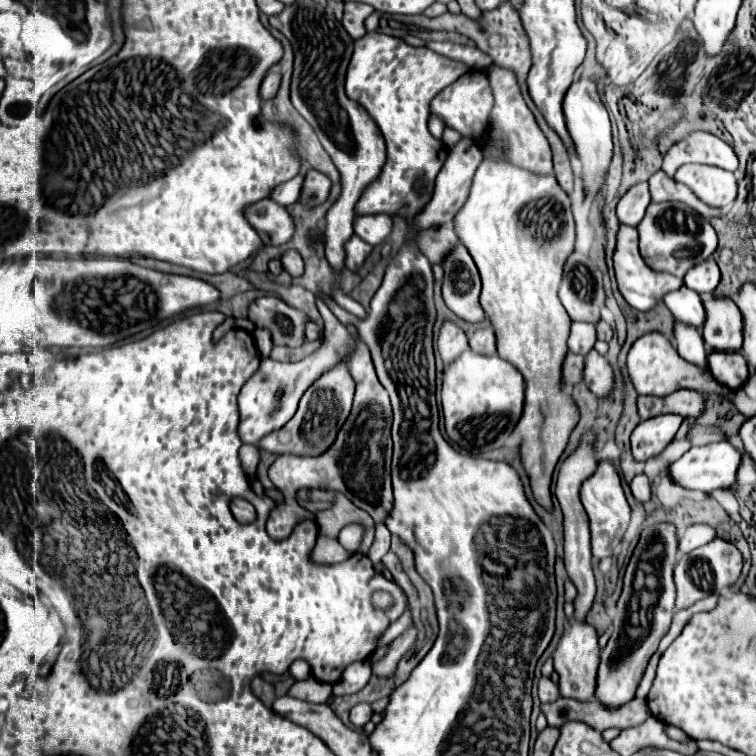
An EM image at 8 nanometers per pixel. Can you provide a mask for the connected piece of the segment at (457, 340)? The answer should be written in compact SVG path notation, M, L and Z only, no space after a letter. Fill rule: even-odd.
M446 321L438 335L438 351L440 351L442 361L450 365L452 361L456 361L456 357L460 357L460 353L464 353L464 349L468 349L466 333L454 323Z

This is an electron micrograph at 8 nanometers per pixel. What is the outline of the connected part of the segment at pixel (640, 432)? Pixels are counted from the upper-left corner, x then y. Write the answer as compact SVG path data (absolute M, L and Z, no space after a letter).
M658 415L654 419L640 421L632 433L632 455L636 461L646 461L666 449L674 439L680 423L680 415Z

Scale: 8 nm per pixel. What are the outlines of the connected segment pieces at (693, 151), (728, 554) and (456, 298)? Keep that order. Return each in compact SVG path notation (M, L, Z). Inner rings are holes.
M694 131L676 145L672 145L664 155L662 171L672 177L676 169L684 163L706 163L726 171L738 169L738 157L734 149L720 137L706 131Z
M720 537L694 549L692 553L686 553L674 569L674 581L676 581L676 589L678 589L676 609L688 609L690 605L694 605L696 601L708 597L708 595L720 595L720 591L724 587L730 587L738 581L740 573L742 573L740 551L732 543L728 543Z
M464 245L456 247L444 259L444 285L442 297L446 307L468 323L484 321L484 309L480 307L480 275L474 267L470 253Z

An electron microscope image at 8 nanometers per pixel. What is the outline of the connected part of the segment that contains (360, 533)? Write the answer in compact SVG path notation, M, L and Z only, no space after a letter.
M348 523L346 527L342 527L338 541L348 553L356 553L362 543L362 537L364 537L364 525L362 523Z

